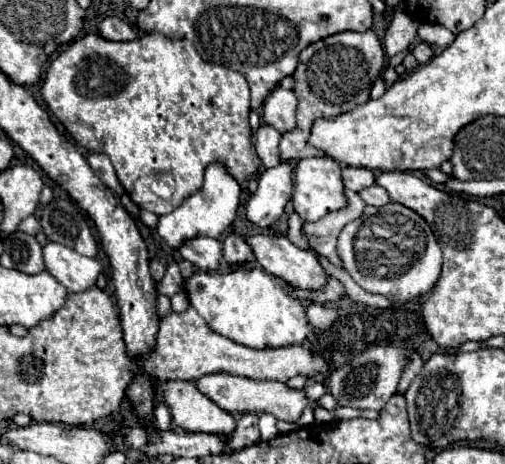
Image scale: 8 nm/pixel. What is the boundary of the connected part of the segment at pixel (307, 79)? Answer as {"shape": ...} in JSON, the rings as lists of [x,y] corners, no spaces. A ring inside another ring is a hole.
{"shape":[[[371,29],[363,31],[363,33],[357,33],[357,31],[343,31],[343,33],[335,33],[331,37],[325,37],[309,47],[305,47],[299,55],[299,65],[293,73],[293,79],[295,79],[295,85],[293,85],[293,91],[299,99],[299,105],[297,105],[297,127],[289,133],[285,133],[281,137],[281,159],[289,159],[289,161],[299,161],[303,157],[323,157],[325,153],[313,145],[309,145],[309,135],[311,135],[311,127],[313,127],[313,121],[323,117],[323,119],[333,119],[341,113],[347,113],[351,109],[355,109],[357,105],[363,105],[369,101],[369,93],[371,93],[371,87],[373,83],[377,81],[377,77],[381,75],[385,67],[385,53],[381,49],[381,41],[379,37],[375,39],[375,33]]]}

